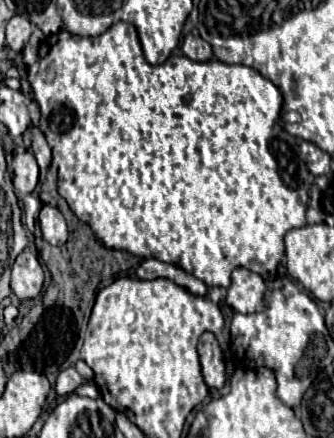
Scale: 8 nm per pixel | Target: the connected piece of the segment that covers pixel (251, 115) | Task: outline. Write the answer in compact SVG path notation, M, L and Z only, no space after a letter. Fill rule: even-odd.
M115 23L111 29L107 29L103 35L99 37L79 37L79 35L71 35L67 31L59 31L57 35L53 37L47 37L39 49L39 59L29 67L27 71L27 81L35 93L35 101L39 103L39 109L41 109L41 123L39 127L43 129L45 137L47 137L47 143L53 151L53 161L57 163L59 167L59 179L57 179L57 187L59 187L59 195L69 203L71 211L85 223L89 223L89 227L93 229L93 233L97 235L99 241L103 241L105 247L111 247L111 249L123 249L123 251L129 251L133 255L143 255L143 257L153 257L153 259L159 259L159 261L165 261L165 263L173 263L181 269L185 269L187 273L191 273L193 277L197 277L199 281L203 281L205 285L209 287L229 287L231 285L231 271L235 267L245 267L249 271L255 271L259 273L263 279L271 279L275 277L277 273L277 265L283 257L283 237L287 231L291 229L297 229L297 227L305 227L307 221L305 221L305 213L307 213L307 205L309 205L309 189L313 185L313 175L309 173L309 169L305 167L303 159L299 157L299 141L289 135L281 125L279 125L279 115L281 115L281 107L283 107L283 95L281 91L269 81L265 79L263 75L259 75L255 69L251 67L245 67L245 65L227 65L227 63L221 63L217 59L211 59L211 61L205 61L205 63L197 63L197 61L191 61L187 57L169 57L163 65L149 65L143 57L143 49L141 49L141 41L139 41L139 35L137 35L137 29L131 25L131 23Z

